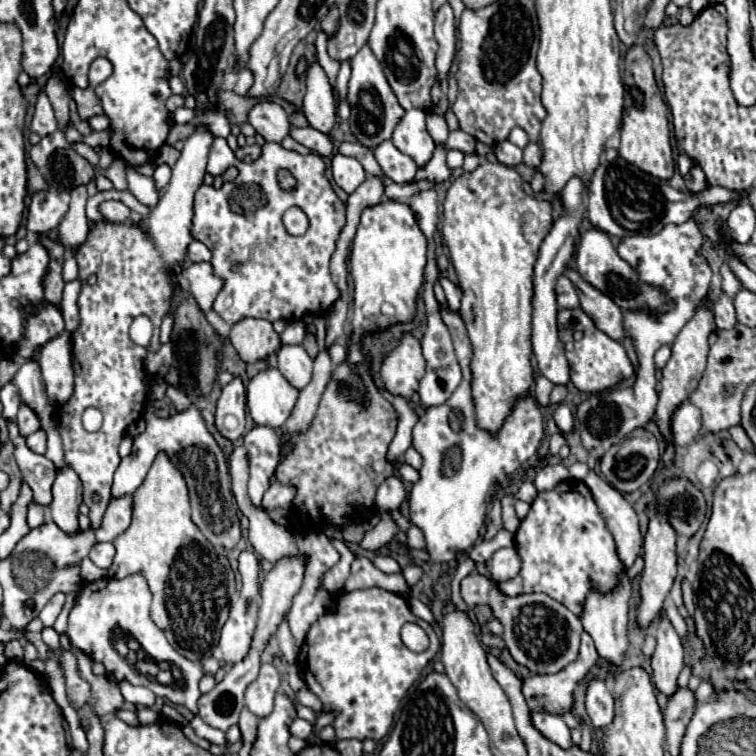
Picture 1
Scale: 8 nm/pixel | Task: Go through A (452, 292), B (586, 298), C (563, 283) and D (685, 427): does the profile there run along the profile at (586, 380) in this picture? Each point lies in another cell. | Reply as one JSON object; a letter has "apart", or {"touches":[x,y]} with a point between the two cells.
{"A":"apart","B":{"touches":[599,328]},"C":{"touches":[569,308]},"D":"apart"}

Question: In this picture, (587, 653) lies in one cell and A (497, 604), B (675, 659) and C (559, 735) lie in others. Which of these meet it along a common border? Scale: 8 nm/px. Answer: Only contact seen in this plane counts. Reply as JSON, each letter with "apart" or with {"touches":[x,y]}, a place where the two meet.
{"A":{"touches":[567,664]},"B":"apart","C":{"touches":[548,712]}}

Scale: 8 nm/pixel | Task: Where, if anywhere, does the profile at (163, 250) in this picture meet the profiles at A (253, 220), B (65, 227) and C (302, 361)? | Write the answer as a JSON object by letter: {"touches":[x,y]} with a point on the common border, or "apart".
{"A":{"touches":[192,211]},"B":{"touches":[85,240]},"C":"apart"}

